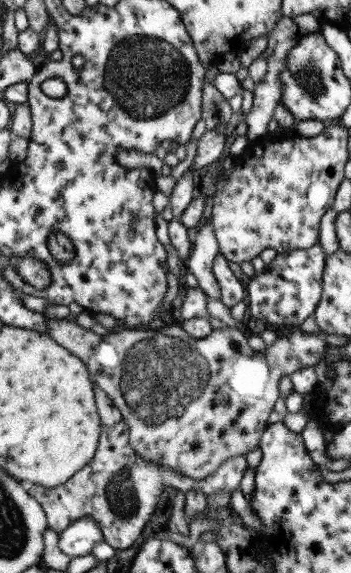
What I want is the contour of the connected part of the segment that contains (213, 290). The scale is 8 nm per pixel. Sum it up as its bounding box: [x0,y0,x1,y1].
[187,216,222,299]

